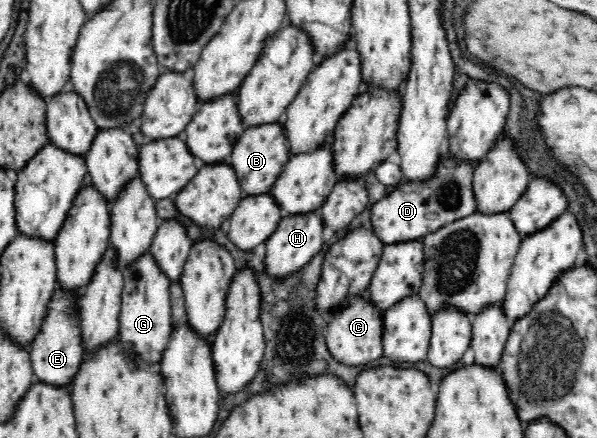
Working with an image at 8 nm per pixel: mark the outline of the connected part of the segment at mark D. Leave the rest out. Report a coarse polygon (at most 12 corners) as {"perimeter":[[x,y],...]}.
{"perimeter":[[448,159],[432,188],[400,184],[371,208],[387,246],[474,214],[473,168]]}

